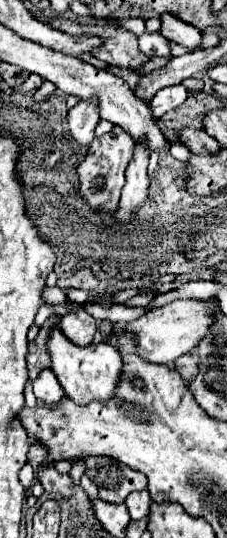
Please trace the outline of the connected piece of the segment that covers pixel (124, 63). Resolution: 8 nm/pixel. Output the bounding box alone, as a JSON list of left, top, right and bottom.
[51,21,149,69]

